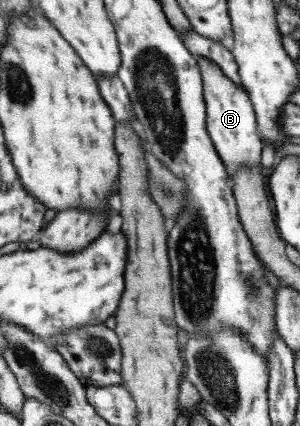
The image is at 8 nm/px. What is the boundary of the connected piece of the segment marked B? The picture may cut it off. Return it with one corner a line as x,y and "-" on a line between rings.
199,55
203,73
203,90
207,106
207,130
226,164
227,172
234,176
242,166
261,166
261,142
259,142
258,116
246,90
231,81
219,65
207,56

